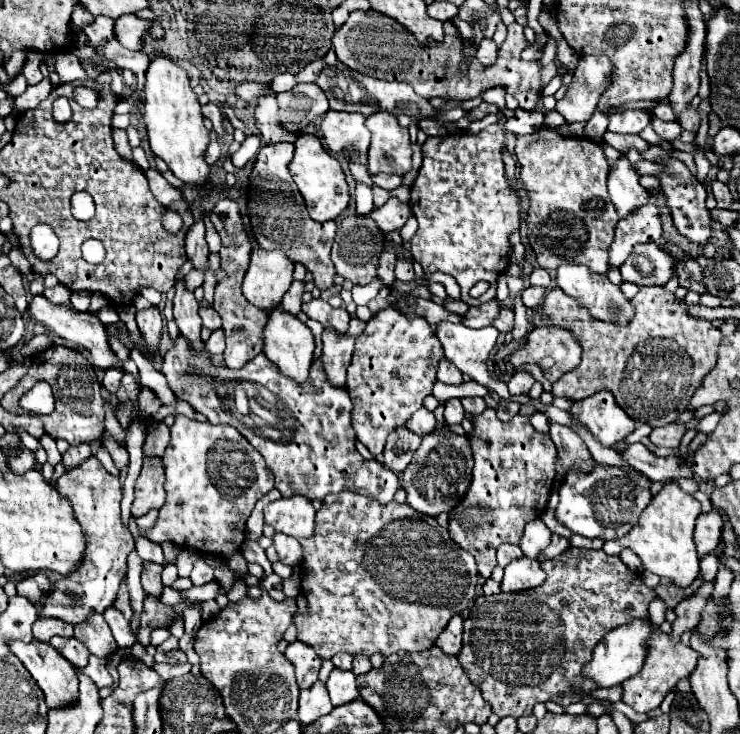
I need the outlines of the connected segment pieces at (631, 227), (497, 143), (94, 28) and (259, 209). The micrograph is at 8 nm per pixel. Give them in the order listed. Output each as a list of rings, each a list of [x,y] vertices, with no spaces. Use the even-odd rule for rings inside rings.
[[[655,197],[649,199],[637,215],[629,215],[629,219],[621,219],[615,229],[615,239],[609,247],[609,259],[607,267],[621,267],[625,259],[629,257],[631,249],[637,243],[649,243],[661,239],[661,219],[659,209],[653,205]]]
[[[499,123],[485,127],[477,135],[445,135],[429,137],[423,143],[423,165],[411,187],[409,207],[419,221],[419,229],[411,239],[411,253],[421,263],[425,273],[447,273],[455,277],[461,287],[461,301],[467,305],[481,305],[495,299],[497,277],[509,265],[509,235],[519,229],[519,197],[507,187],[501,147],[505,133]],[[477,281],[487,281],[491,287],[479,298],[469,297],[469,289]]]
[[[95,17],[95,23],[85,27],[83,33],[89,37],[89,41],[95,47],[103,47],[107,41],[115,39],[115,29],[113,29],[113,19],[109,17]]]
[[[271,143],[259,149],[247,187],[247,215],[251,219],[251,233],[261,249],[279,249],[289,257],[289,261],[303,263],[313,275],[315,287],[323,291],[333,287],[335,267],[329,259],[329,253],[335,239],[337,223],[317,223],[309,217],[303,197],[287,169],[291,159],[293,143]]]

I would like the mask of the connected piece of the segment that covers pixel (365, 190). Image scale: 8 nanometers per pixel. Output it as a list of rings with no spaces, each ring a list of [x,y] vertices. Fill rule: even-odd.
[[[357,183],[355,187],[355,203],[357,203],[357,215],[369,215],[373,211],[373,197],[371,197],[371,187]]]

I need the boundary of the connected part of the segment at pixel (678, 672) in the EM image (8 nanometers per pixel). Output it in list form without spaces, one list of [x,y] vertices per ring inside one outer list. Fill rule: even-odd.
[[[657,596],[649,605],[649,614],[654,624],[654,630],[649,635],[649,639],[645,641],[645,647],[647,647],[645,663],[643,663],[641,671],[633,679],[627,679],[621,685],[623,687],[621,701],[627,703],[629,707],[633,707],[637,713],[649,713],[649,711],[657,709],[661,705],[661,701],[665,699],[665,695],[683,677],[689,677],[693,673],[693,669],[697,667],[697,651],[693,651],[691,647],[685,647],[685,645],[673,645],[671,639],[669,639],[669,635],[661,631],[660,625],[665,621],[665,613],[665,603]]]

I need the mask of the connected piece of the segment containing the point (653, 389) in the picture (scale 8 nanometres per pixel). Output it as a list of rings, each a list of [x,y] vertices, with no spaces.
[[[553,287],[533,311],[533,327],[555,325],[567,329],[583,347],[579,369],[563,375],[553,385],[553,395],[579,401],[609,389],[619,407],[625,409],[635,423],[665,427],[677,421],[679,413],[685,411],[685,403],[701,385],[701,379],[715,367],[717,347],[723,335],[709,321],[687,315],[685,301],[679,301],[661,287],[641,287],[633,297],[633,305],[637,307],[633,323],[629,323],[629,327],[617,327],[591,319],[587,311],[577,307],[575,299],[565,297],[559,287]]]

